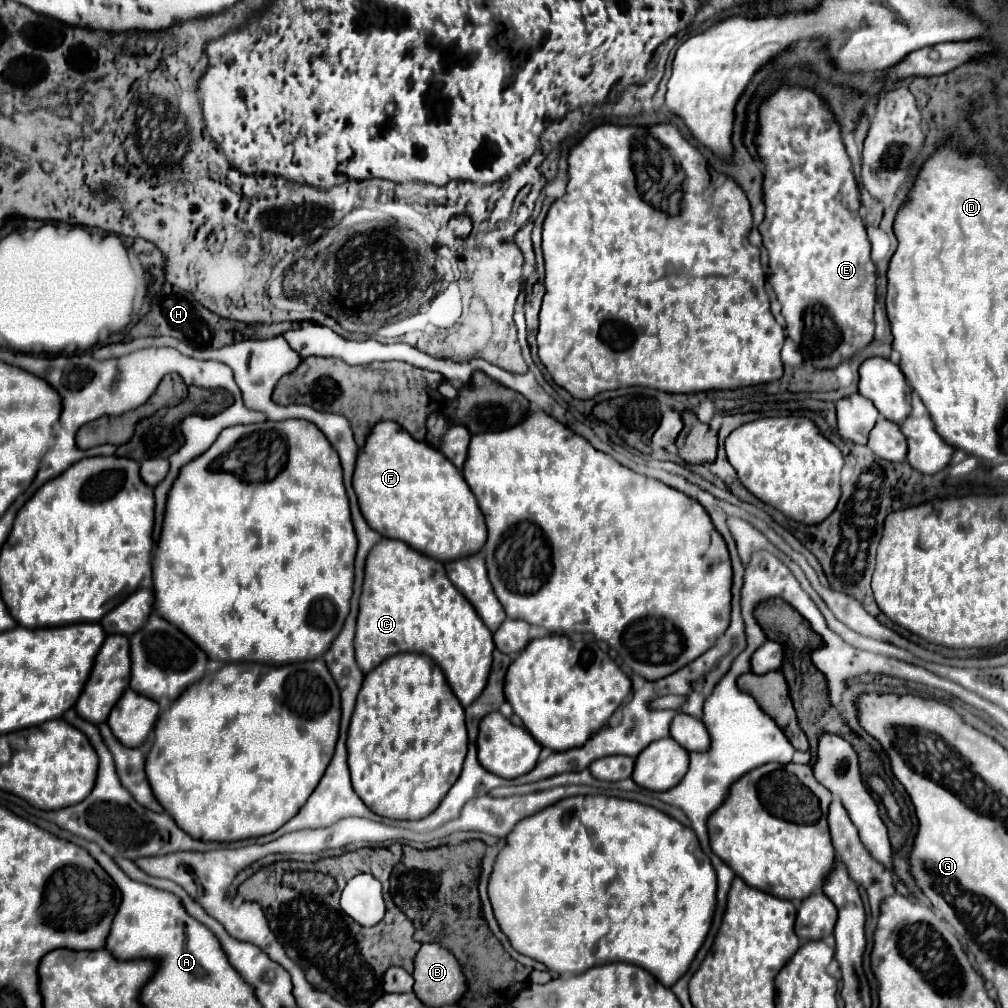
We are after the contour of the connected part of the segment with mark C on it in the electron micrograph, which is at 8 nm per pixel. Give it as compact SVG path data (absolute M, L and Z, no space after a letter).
M382 538L366 558L354 648L364 674L394 652L428 654L446 674L462 706L468 706L486 686L494 640L472 604L450 584L440 560L422 556L400 540Z

